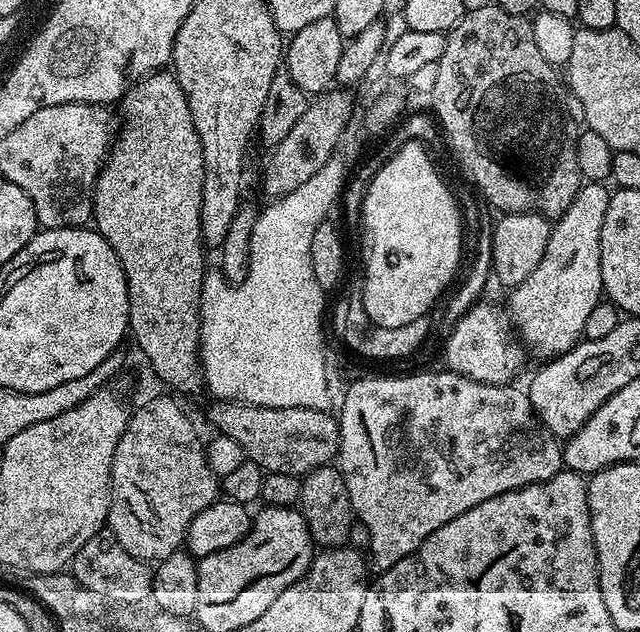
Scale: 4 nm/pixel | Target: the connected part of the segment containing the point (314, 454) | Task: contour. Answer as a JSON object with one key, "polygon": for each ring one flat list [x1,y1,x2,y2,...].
{"polygon":[[213,401,209,407,212,430,231,437,231,441,239,441,246,456,258,463,262,471,298,477,308,475,317,467,332,464,338,458,341,429,338,420,331,416,329,411,256,407,232,401]]}

